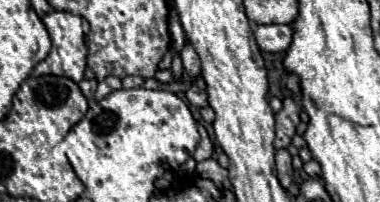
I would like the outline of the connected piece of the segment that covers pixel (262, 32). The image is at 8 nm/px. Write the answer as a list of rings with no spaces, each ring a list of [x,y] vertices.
[[[270,24],[270,26],[258,26],[254,36],[262,50],[266,52],[282,52],[288,50],[292,42],[292,26],[286,24]]]

